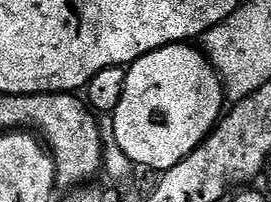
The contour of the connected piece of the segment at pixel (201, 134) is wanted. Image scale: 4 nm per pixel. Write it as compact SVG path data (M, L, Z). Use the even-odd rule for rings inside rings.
M186 42L169 44L144 54L126 68L124 94L120 94L120 106L116 106L112 113L112 127L116 142L120 142L120 150L124 150L124 154L128 154L128 158L139 169L151 168L154 174L161 174L176 166L176 162L184 162L188 154L195 152L206 141L223 115L222 82L205 55L197 47L190 47L194 46Z

